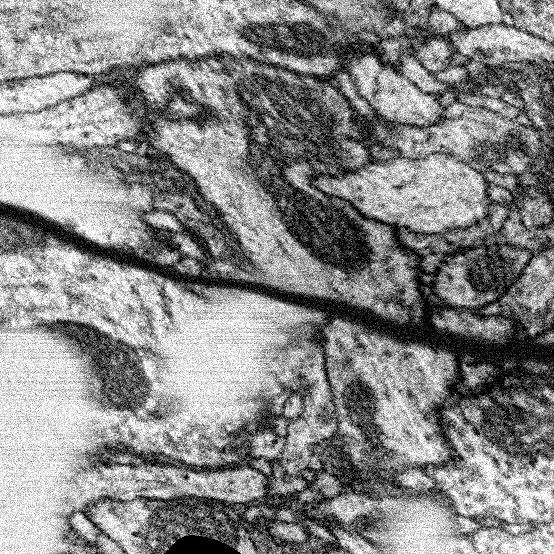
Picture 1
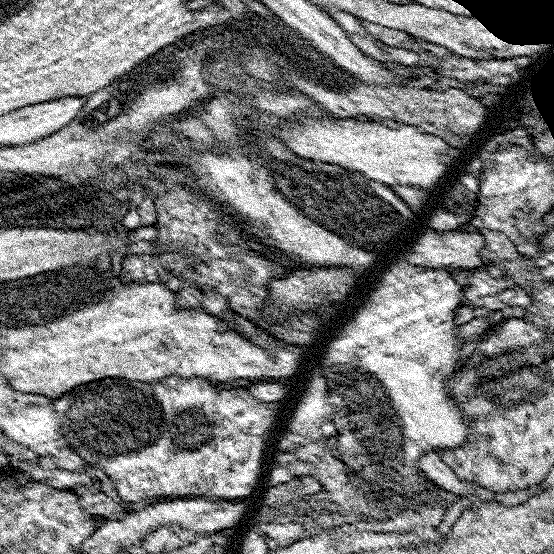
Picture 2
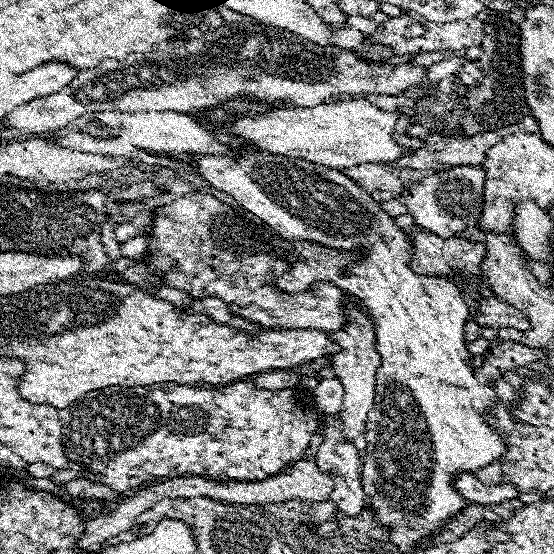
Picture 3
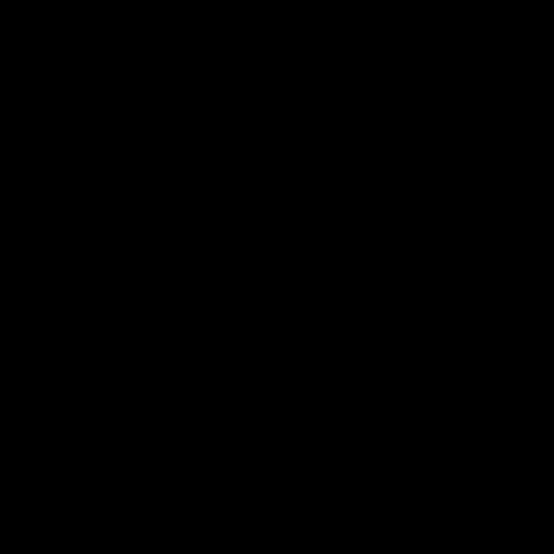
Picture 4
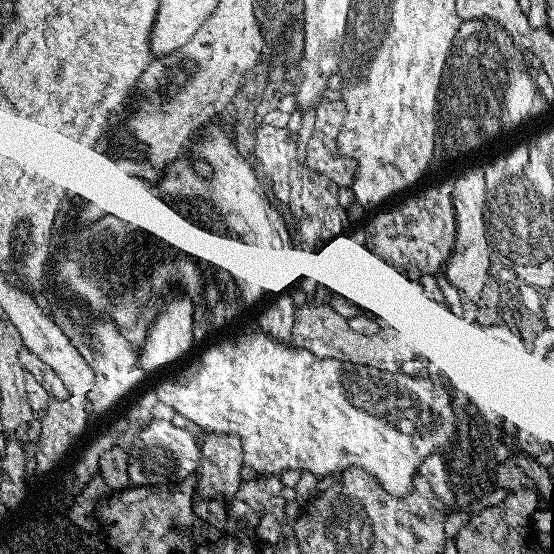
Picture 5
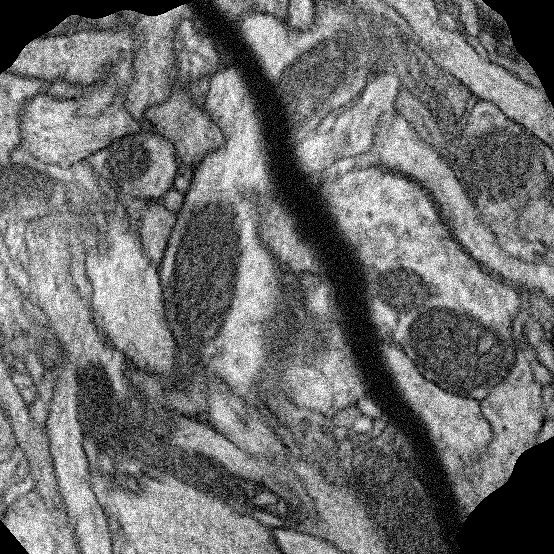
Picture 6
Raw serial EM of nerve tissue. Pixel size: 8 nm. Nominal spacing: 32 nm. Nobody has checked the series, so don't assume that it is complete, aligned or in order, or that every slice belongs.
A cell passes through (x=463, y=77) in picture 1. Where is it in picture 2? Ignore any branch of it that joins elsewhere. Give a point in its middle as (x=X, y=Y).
(x=403, y=57)

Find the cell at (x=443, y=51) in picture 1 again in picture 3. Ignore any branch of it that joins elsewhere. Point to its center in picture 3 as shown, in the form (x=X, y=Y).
(x=352, y=7)

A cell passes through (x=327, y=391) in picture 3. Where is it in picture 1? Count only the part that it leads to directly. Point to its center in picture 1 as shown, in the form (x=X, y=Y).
(x=293, y=408)

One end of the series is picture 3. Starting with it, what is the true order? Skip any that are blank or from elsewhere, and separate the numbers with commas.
3, 6, 2, 5, 1

